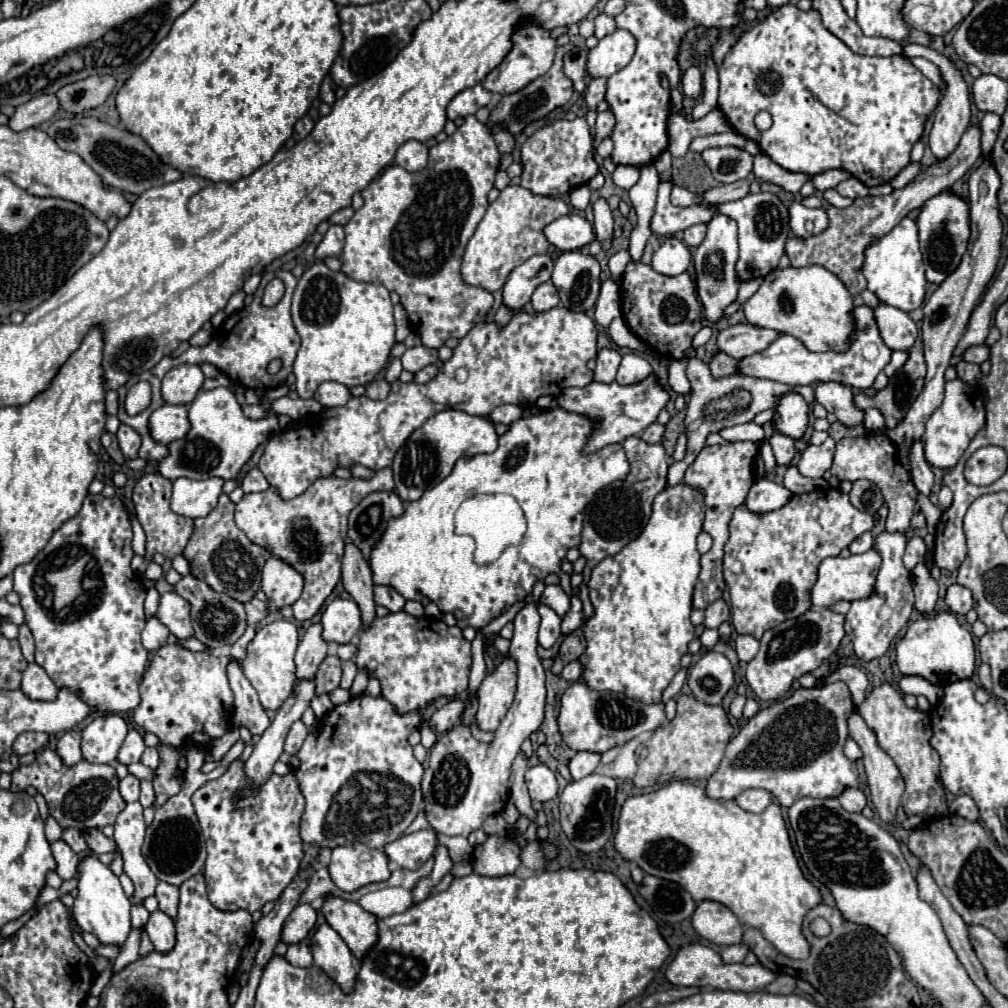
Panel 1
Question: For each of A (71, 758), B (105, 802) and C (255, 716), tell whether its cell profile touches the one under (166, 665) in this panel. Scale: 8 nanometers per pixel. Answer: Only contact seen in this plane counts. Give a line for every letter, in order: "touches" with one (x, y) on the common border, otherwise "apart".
A: apart
B: apart
C: touches (230, 690)

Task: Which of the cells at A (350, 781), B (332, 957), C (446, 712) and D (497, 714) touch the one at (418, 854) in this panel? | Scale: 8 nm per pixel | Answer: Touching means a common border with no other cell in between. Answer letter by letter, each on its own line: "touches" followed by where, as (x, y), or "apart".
A: touches (392, 841)
B: apart
C: apart
D: apart

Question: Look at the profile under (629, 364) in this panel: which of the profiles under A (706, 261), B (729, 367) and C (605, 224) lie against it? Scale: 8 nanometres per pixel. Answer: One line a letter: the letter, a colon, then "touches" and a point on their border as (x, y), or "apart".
A: apart
B: apart
C: apart

